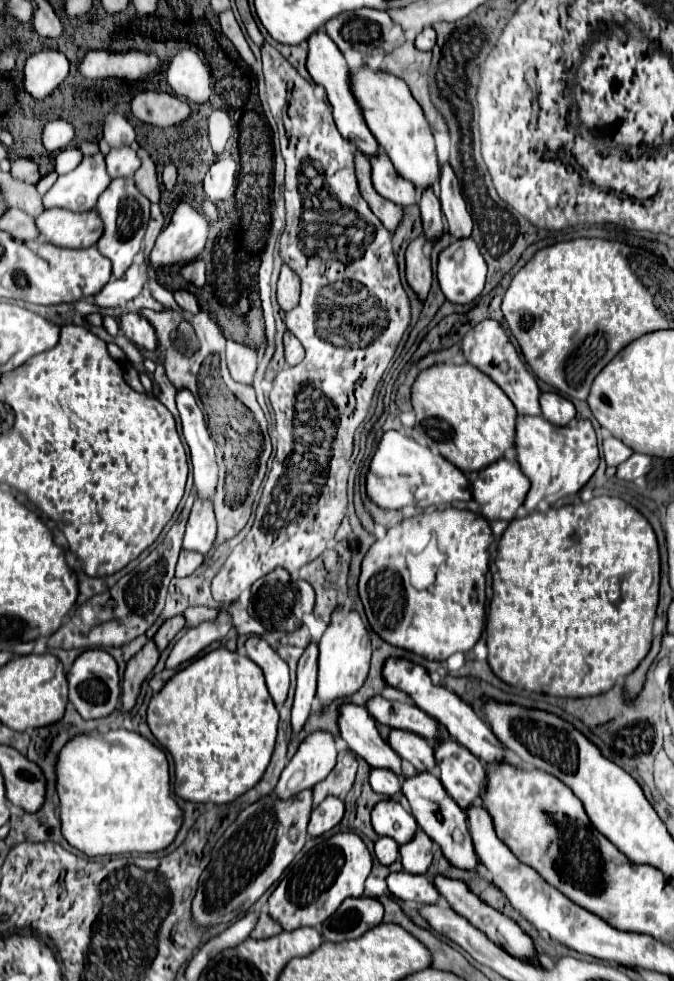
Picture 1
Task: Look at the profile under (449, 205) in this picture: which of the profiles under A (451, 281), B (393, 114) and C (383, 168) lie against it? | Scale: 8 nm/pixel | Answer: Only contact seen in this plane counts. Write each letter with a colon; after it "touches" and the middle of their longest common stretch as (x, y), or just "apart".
A: touches (462, 238)
B: touches (438, 176)
C: apart

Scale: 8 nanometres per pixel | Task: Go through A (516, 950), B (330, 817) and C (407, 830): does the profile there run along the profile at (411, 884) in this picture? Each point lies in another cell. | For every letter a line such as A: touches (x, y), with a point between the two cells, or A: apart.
A: touches (435, 886)
B: apart
C: apart

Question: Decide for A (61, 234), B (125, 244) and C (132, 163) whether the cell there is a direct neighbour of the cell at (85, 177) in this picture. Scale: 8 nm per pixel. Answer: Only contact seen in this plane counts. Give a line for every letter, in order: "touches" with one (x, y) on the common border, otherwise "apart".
A: touches (70, 210)
B: touches (101, 193)
C: touches (106, 169)

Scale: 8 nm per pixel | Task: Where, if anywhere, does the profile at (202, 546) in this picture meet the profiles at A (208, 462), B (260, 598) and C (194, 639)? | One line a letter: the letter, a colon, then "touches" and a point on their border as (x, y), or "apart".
A: touches (204, 498)
B: apart
C: apart

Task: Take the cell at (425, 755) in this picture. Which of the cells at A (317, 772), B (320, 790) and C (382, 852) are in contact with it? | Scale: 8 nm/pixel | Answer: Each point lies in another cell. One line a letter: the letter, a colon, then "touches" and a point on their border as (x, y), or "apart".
A: apart
B: apart
C: apart

